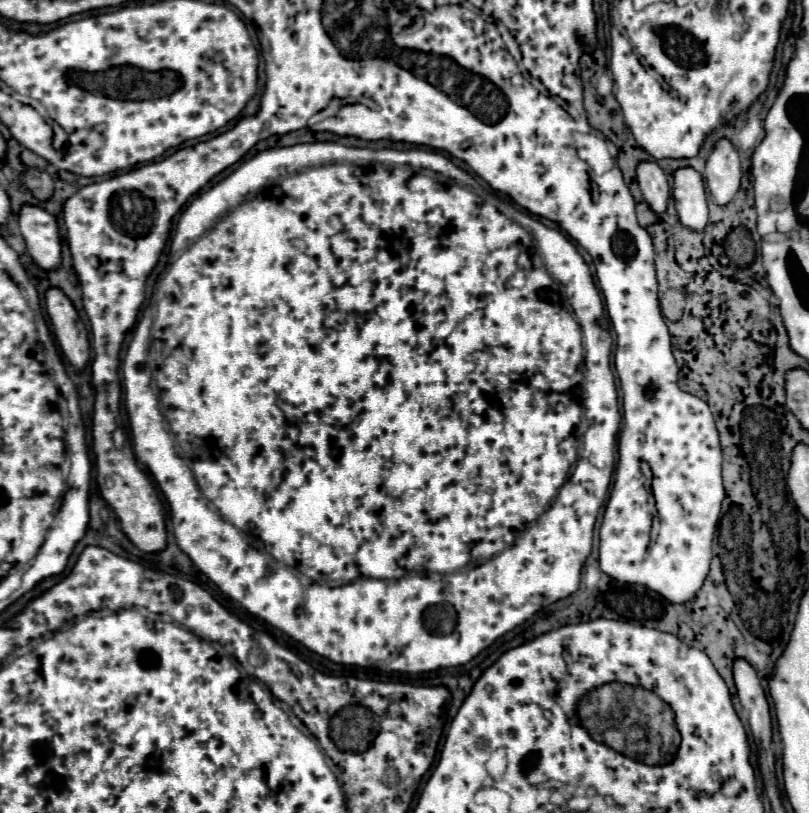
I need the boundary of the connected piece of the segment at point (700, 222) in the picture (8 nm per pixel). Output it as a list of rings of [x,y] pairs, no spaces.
[[[692,168],[676,170],[672,196],[682,226],[692,232],[704,232],[708,224],[708,202],[702,176]]]

